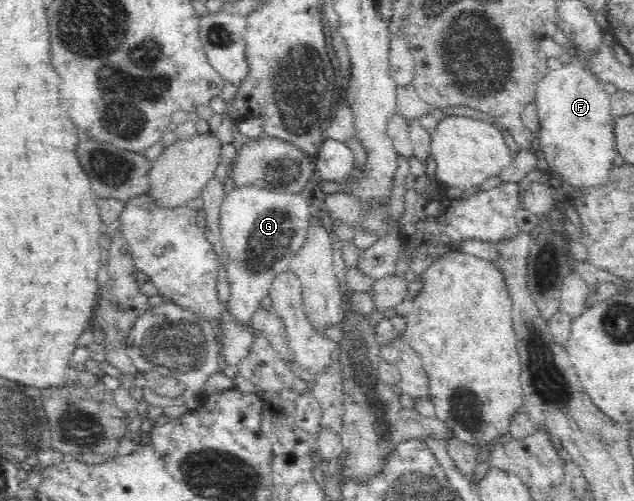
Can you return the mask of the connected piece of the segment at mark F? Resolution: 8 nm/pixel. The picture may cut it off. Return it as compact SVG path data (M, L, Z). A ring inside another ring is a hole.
M565 58L561 69L549 71L536 90L536 108L539 117L539 129L536 132L536 147L542 152L550 171L554 176L560 176L568 180L568 183L579 188L578 194L583 189L593 188L607 179L607 173L611 171L613 157L618 153L615 147L613 116L610 112L611 95L606 92L604 84L592 72L585 69L579 63Z

